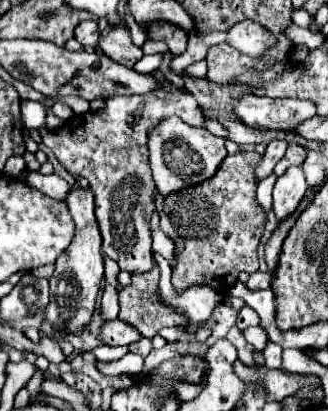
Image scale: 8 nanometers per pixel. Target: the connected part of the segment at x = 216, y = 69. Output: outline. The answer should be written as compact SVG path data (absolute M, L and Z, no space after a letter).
M227 43L211 47L207 53L207 67L209 67L207 77L209 77L209 81L213 81L217 85L233 83L233 77L245 73L247 69L263 67L263 65L267 65L267 63L255 61L255 59L239 53L237 49L233 49Z

